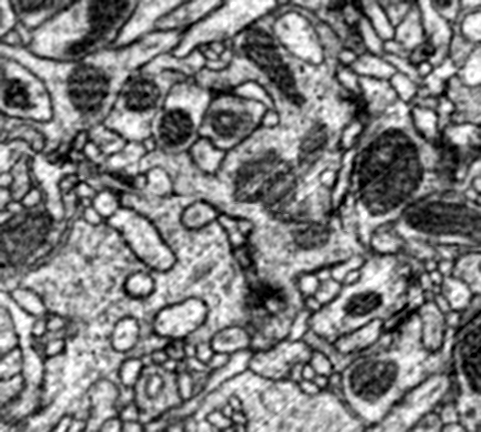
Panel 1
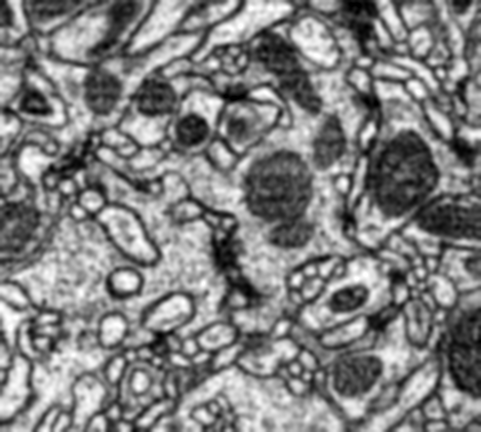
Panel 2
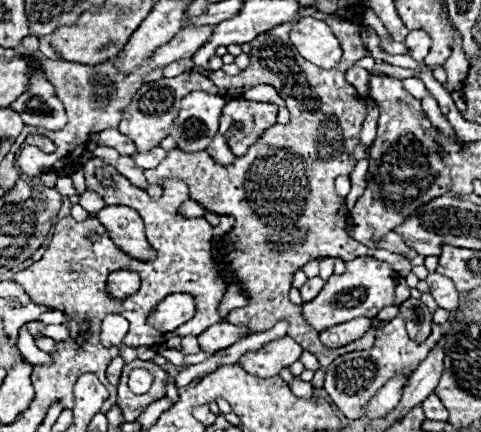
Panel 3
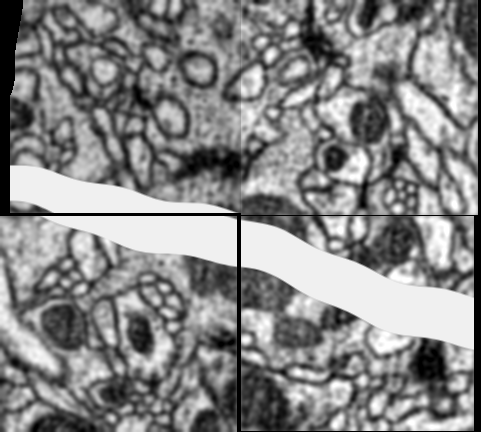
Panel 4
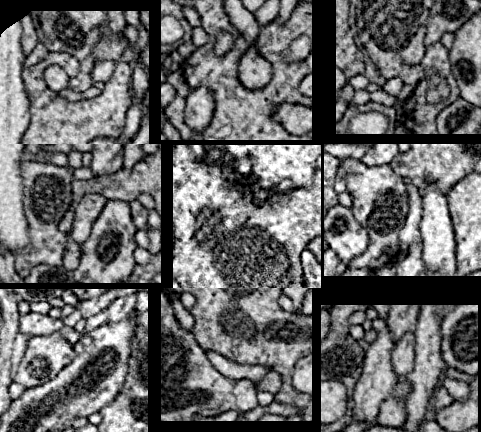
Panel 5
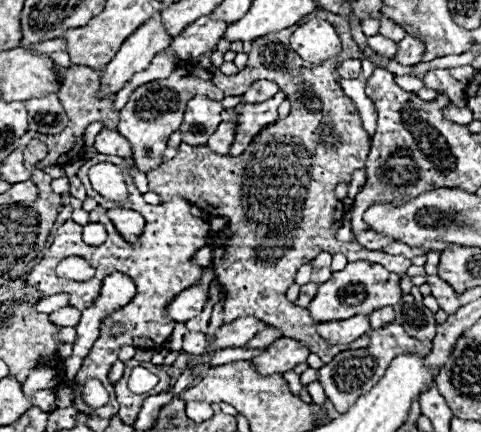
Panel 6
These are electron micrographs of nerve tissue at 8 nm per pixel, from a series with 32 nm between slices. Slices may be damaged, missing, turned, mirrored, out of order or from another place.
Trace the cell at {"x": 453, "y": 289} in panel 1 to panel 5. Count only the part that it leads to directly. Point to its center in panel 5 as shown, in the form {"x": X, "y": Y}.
{"x": 31, "y": 323}

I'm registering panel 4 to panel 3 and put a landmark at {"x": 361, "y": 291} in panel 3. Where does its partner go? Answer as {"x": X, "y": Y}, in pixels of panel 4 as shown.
{"x": 144, "y": 345}

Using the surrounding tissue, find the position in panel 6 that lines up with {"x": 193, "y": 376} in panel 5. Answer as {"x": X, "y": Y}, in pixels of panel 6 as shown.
{"x": 397, "y": 136}

